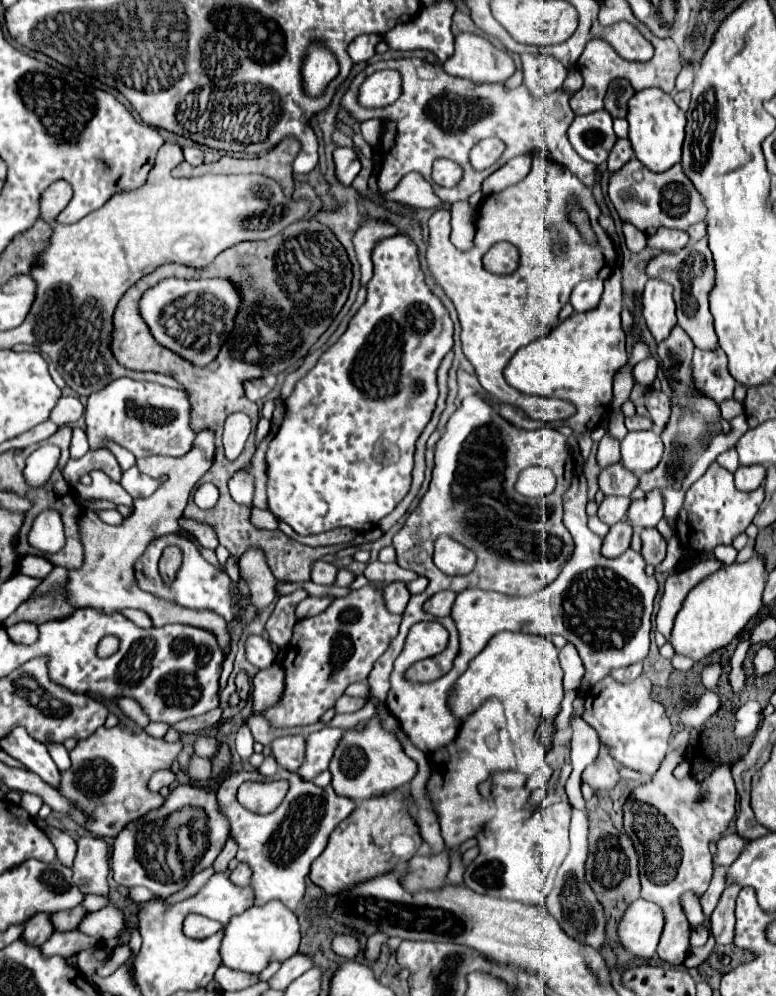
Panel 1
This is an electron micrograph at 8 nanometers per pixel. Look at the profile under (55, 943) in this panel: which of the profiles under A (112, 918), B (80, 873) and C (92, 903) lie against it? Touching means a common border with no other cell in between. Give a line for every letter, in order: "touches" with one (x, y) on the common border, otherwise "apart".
A: touches (88, 935)
B: apart
C: apart

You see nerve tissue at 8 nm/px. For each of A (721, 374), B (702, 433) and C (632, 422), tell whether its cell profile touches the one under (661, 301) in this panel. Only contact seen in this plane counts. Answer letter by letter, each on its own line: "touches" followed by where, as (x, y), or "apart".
A: apart
B: touches (669, 335)
C: apart

